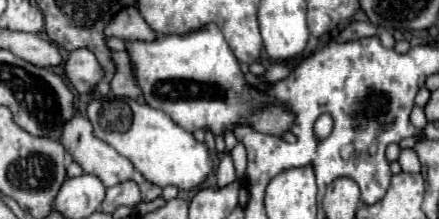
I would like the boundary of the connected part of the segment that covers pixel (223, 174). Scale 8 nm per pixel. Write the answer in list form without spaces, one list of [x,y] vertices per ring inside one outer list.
[[[224,151],[224,157],[220,159],[220,165],[216,169],[216,179],[218,179],[218,187],[226,187],[228,183],[232,183],[236,179],[230,151]]]

